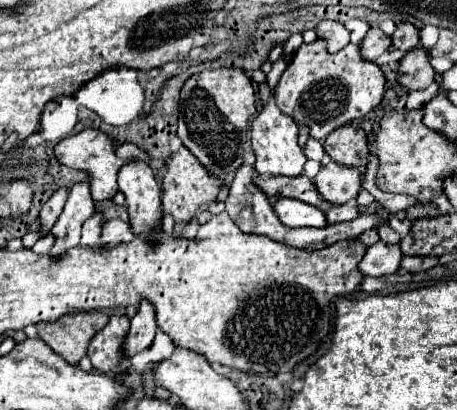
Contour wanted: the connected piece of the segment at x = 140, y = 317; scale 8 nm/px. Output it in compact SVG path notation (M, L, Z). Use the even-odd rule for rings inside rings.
M144 301L138 307L138 313L130 319L130 323L132 323L132 327L130 327L130 333L124 341L124 353L128 357L134 357L136 353L148 349L154 341L154 333L156 333L154 307Z

